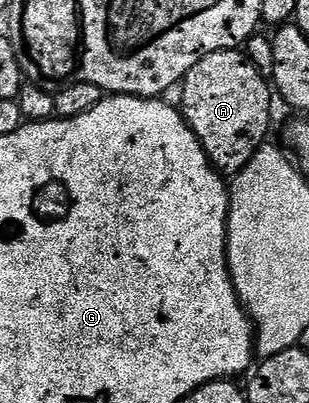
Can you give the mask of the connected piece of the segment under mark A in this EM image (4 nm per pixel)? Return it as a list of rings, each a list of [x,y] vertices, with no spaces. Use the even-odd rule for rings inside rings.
[[[228,48],[222,52],[212,52],[202,56],[199,62],[195,62],[195,66],[191,66],[191,70],[181,81],[180,92],[179,111],[185,117],[190,130],[201,141],[209,163],[222,177],[236,176],[266,143],[265,135],[269,132],[269,119],[273,116],[273,100],[275,101],[270,81],[259,74],[259,70],[250,62],[244,51]]]

